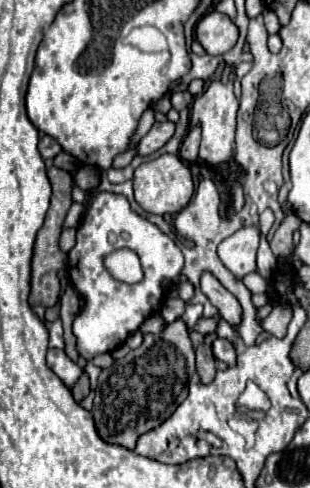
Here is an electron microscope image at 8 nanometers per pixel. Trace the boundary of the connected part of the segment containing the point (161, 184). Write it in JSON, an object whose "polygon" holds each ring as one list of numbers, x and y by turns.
{"polygon":[[163,154,155,160,143,162,135,170,133,186,135,186,135,200,139,202,141,208,165,208,165,214,177,214,181,208,185,208,195,190,189,166,175,154]]}

